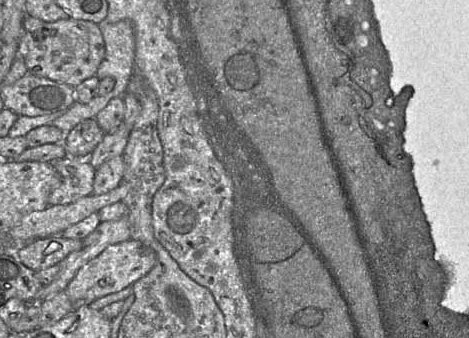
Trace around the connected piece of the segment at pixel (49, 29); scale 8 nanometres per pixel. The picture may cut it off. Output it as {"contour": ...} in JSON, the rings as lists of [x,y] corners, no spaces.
{"contour":[[[68,18],[55,22],[44,22],[44,26],[40,30],[34,33],[26,32],[20,40],[18,55],[25,60],[29,72],[75,88],[84,80],[96,75],[105,56],[105,43],[97,24]]]}

